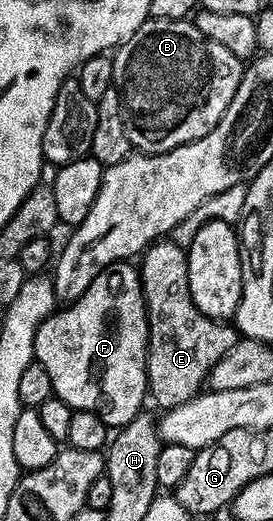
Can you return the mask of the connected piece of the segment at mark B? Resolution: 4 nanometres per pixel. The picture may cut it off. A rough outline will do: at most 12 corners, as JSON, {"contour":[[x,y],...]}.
{"contour":[[145,19],[116,47],[130,147],[207,136],[243,62],[192,21]]}

